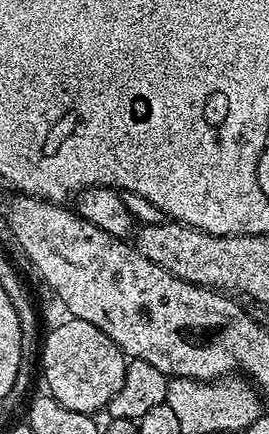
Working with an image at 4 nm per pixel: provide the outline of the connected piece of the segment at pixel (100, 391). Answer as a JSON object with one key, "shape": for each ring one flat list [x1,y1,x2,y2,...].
{"shape":[[71,316,67,321,51,329,46,338,44,335,39,364,41,369,43,368,43,376,49,388,48,395,63,405,63,408,91,416,99,409,102,411,108,405,111,396,123,384,127,356,106,333,99,331,99,328]]}

